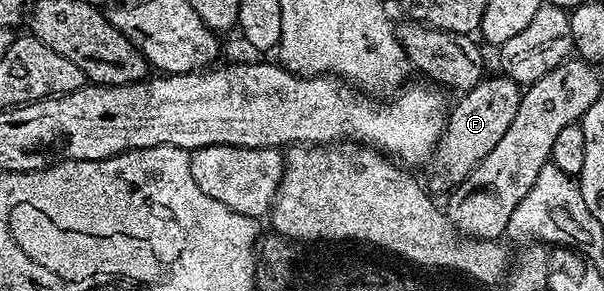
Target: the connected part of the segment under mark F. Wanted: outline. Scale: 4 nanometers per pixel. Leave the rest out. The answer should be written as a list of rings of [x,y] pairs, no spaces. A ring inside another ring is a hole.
[[[495,73],[494,76],[484,77],[474,88],[463,91],[457,97],[458,104],[451,106],[448,111],[446,128],[442,130],[442,136],[438,142],[432,158],[429,160],[431,192],[453,192],[454,188],[467,179],[492,153],[492,149],[500,142],[500,137],[508,133],[508,125],[512,125],[512,117],[516,117],[516,109],[520,109],[523,88],[514,79],[507,75]]]

